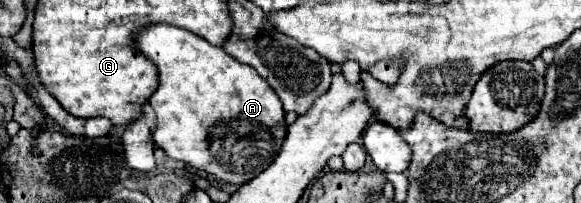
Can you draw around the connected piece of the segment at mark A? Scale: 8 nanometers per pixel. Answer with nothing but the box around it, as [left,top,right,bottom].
[136,24,286,186]

